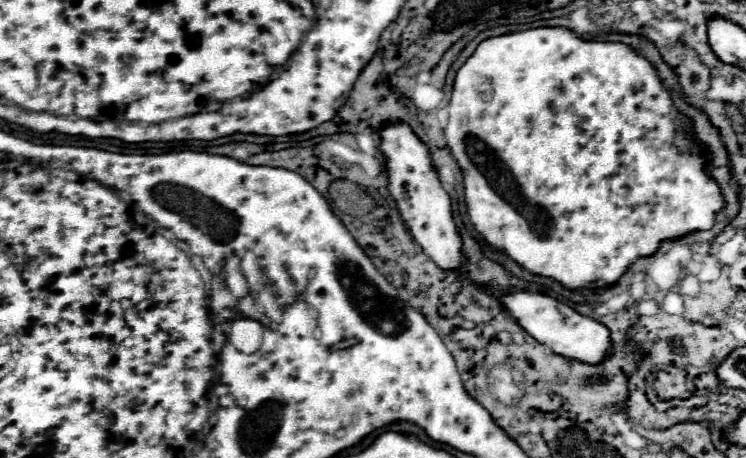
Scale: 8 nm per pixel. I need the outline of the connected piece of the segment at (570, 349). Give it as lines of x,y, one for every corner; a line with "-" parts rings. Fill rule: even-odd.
472,281
472,283
478,285
486,295
498,295
502,309
506,309
508,315
526,333
530,333
538,343
548,345
554,353
564,355
568,359
582,361
582,363
590,363
590,365
600,363
604,359
604,353
610,347
610,333
602,323
598,323
586,315
580,315
570,305
558,301
556,297
540,293
540,291
530,291
530,289
518,291
512,287
510,289
498,289
490,281

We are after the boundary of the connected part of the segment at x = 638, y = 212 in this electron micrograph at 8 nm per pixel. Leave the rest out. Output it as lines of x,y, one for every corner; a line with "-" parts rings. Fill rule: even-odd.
562,27
530,29
482,41
474,55
460,67
456,75
448,113
450,121
444,133
448,147
452,149
464,173
464,195
468,203
468,215
476,231
486,239
488,245
500,247
506,255
510,255
518,265
522,265
530,273
552,277
564,287
590,287
602,291
616,283
634,259
642,255
652,255
662,241
682,237
696,229
710,229
720,215
724,199
717,182
704,172
702,155
695,153
697,141
688,135
688,126
691,124
683,117
678,118
676,122
676,108
670,94
662,87
654,67
648,59
632,51
628,45
582,41
572,31
-
676,128
688,136
688,153
680,153
687,149
687,145
674,145

